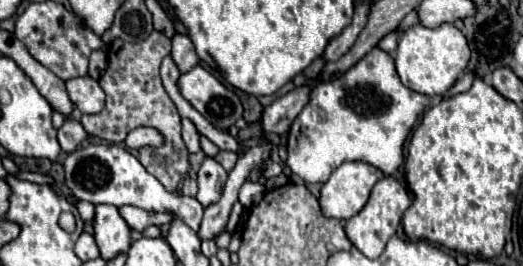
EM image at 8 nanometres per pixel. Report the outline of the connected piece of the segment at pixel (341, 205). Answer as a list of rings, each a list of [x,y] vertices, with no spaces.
[[[343,162],[331,178],[321,186],[321,212],[329,218],[349,220],[355,216],[365,202],[383,172],[365,162]]]

